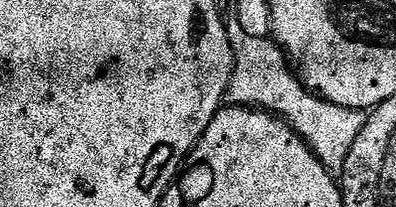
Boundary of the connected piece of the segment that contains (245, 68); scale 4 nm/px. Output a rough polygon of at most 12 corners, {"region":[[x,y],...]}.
{"region":[[226,22],[226,100],[280,117],[333,175],[365,127],[303,86],[271,37]]}

